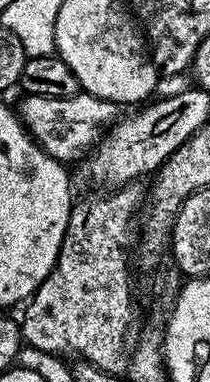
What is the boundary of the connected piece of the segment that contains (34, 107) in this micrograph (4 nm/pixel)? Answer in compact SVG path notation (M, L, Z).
M82 90L69 98L24 95L22 99L17 104L17 111L27 133L41 146L41 150L45 150L45 154L60 162L79 159L82 161L99 143L104 131L115 123L121 112L120 105L112 100L102 100Z

